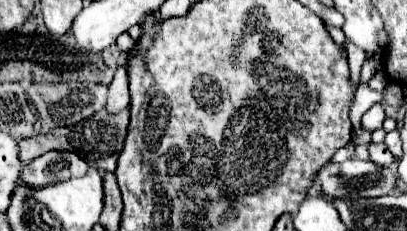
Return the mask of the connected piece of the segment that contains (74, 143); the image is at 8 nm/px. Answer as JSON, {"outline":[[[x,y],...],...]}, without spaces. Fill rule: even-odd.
{"outline":[[[126,108],[118,114],[112,114],[108,110],[100,110],[100,112],[92,114],[90,118],[86,118],[84,122],[74,124],[72,128],[56,128],[48,134],[38,134],[28,140],[20,140],[22,162],[30,162],[50,150],[68,150],[68,152],[78,154],[84,162],[98,168],[100,172],[114,172],[116,160],[124,148],[124,138],[128,134],[128,122],[130,122],[130,108]]]}

